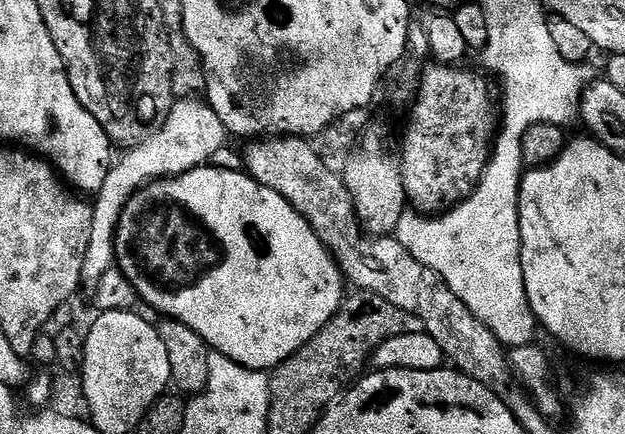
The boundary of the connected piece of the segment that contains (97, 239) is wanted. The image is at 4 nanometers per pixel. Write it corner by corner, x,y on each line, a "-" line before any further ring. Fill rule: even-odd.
179,99
171,110
169,119
161,127
159,133
154,133
151,140
144,141
135,149
124,152
123,158
118,158
117,164
109,171
101,191
94,198
93,208
93,239
89,239
89,251
85,255
82,284
94,287
116,264
115,259
115,229
119,226
119,216
127,202
136,192
153,181
164,177
179,177
190,169
206,166
217,151
221,151
229,141
226,127
219,116
212,111
211,106
203,99

